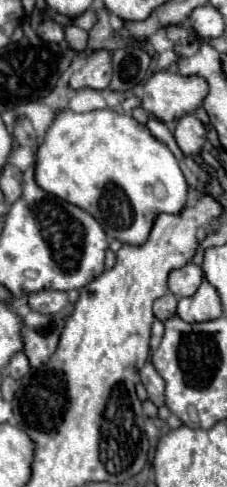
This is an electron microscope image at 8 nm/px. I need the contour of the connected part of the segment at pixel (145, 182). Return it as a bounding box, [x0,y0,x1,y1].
[35,109,189,245]

